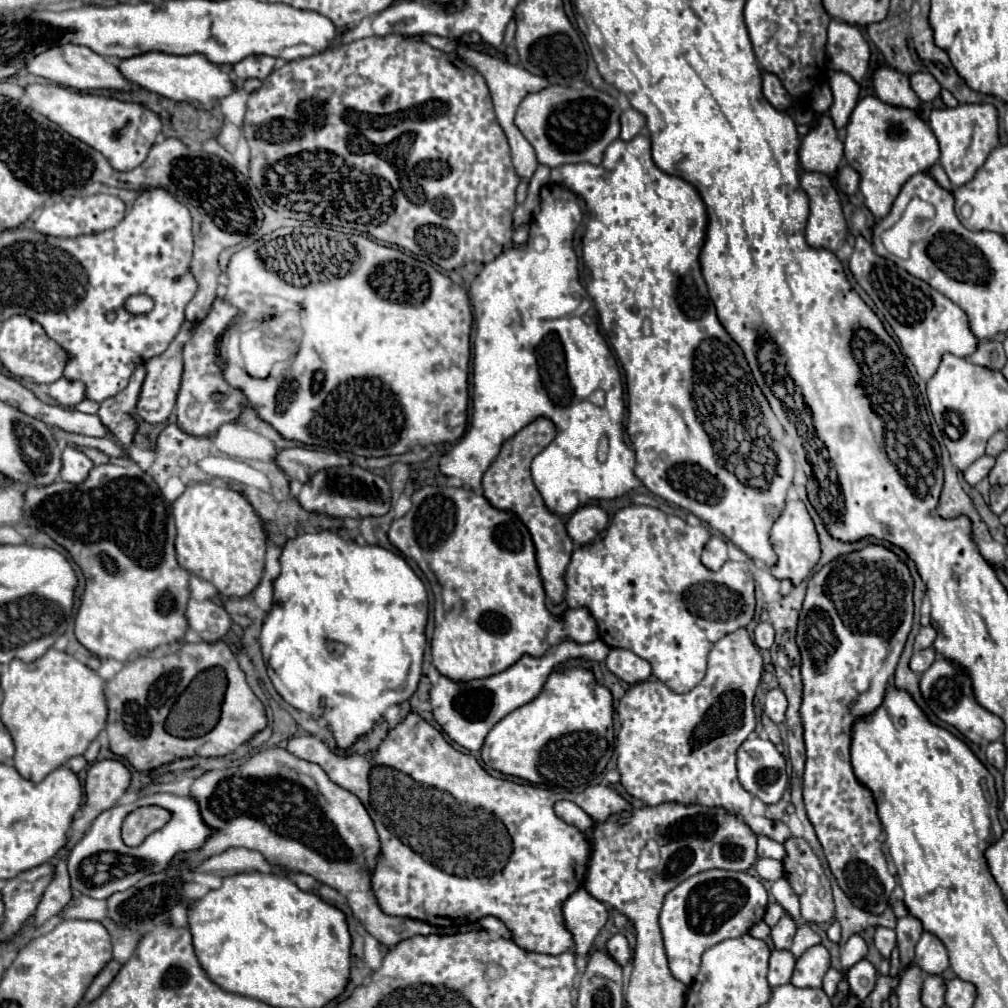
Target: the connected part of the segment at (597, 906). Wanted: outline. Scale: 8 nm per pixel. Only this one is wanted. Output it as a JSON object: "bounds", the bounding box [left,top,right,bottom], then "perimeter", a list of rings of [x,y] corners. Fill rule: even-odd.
{"bounds":[563,888,607,958],"perimeter":[[[579,888],[563,902],[563,920],[573,936],[575,956],[585,958],[593,946],[595,936],[607,922],[607,908],[603,902]]]}

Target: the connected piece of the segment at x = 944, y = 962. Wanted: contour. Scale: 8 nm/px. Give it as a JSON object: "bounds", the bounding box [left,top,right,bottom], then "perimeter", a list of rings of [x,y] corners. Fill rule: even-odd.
{"bounds":[915,932,949,976],"perimeter":[[[923,932],[915,948],[915,962],[923,972],[937,976],[949,968],[949,956],[943,942],[929,932]]]}

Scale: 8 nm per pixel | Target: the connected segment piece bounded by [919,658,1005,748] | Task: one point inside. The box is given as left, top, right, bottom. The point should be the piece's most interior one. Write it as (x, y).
(947, 690)

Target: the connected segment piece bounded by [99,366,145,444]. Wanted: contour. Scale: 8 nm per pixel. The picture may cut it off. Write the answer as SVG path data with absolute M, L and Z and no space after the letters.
M139 366L133 372L133 376L131 376L131 380L129 380L129 384L123 392L119 392L117 396L111 396L105 402L101 402L99 418L111 430L113 438L121 444L129 444L133 440L133 434L135 434L137 426L135 426L135 420L133 420L131 412L137 404L143 378L145 378L145 368Z

